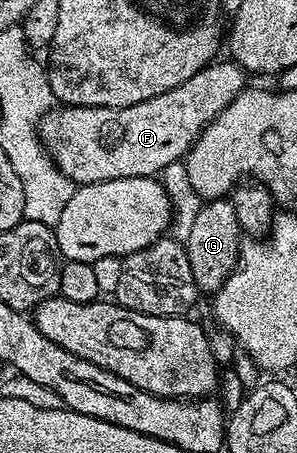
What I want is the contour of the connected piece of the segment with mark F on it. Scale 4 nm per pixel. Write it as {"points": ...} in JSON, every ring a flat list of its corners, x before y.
{"points":[[217,59,186,83,134,107,53,107,40,119,38,136,60,173,79,187,127,177,156,177,167,165,187,158,200,132,246,88,245,70,231,59]]}

